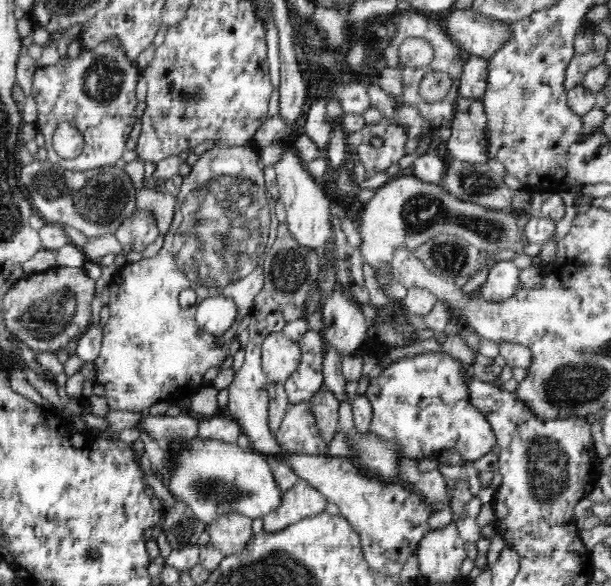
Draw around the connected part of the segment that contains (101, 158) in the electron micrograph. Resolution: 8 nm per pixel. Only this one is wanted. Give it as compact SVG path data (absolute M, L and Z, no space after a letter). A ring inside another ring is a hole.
M106 39L90 52L80 52L76 58L68 55L54 65L36 67L31 95L36 101L37 132L45 138L47 158L62 168L84 172L121 162L126 140L132 132L136 104L136 84L140 69L131 61L115 39ZM60 123L76 126L84 136L82 154L68 161L57 155L53 147L53 134Z

